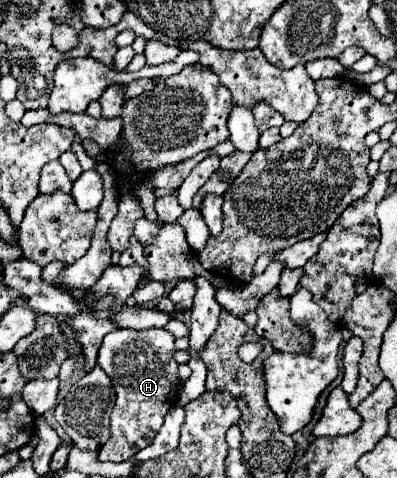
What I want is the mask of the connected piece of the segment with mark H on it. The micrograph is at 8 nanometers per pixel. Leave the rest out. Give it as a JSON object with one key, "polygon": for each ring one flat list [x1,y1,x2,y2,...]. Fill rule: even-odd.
{"polygon":[[119,328,105,336,97,366,111,378,117,400,111,412,111,438,99,450,99,460,123,462,149,446,163,426,165,414,175,406,179,392,177,362,173,360,175,336,165,328,125,330]]}

